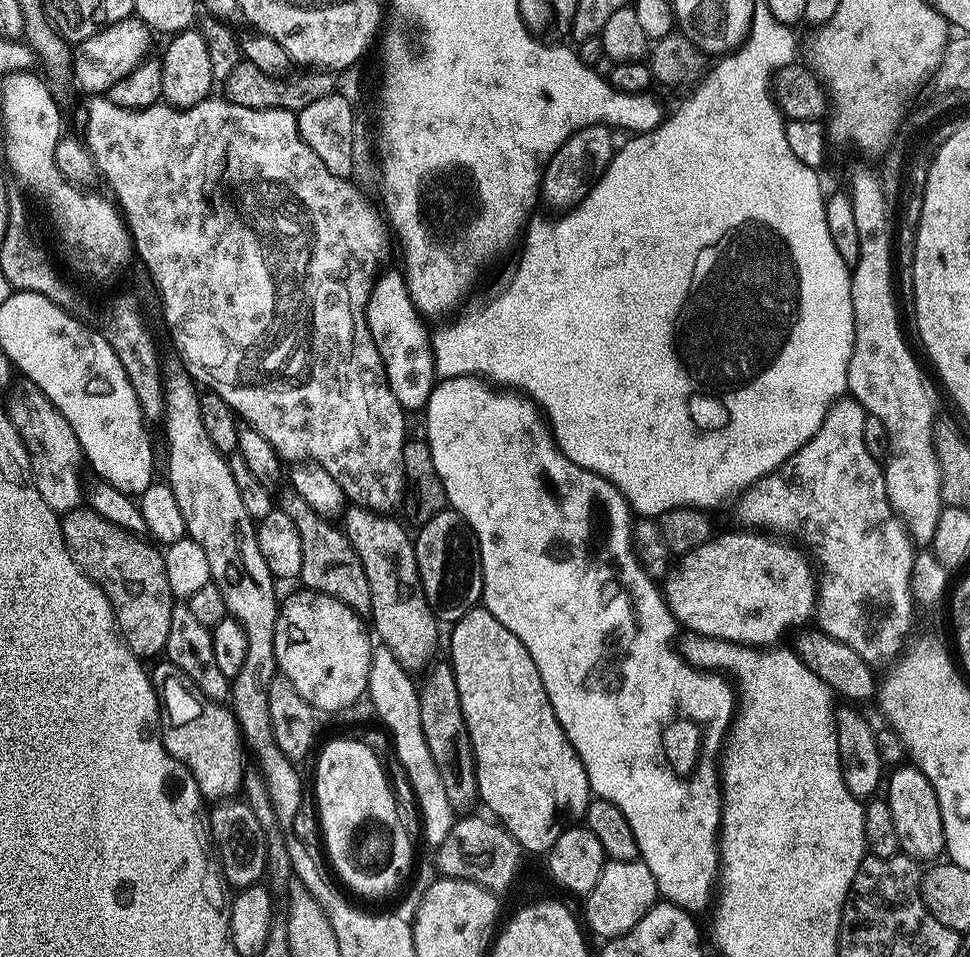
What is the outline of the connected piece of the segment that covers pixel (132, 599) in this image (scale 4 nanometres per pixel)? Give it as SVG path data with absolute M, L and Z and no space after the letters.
M68 506L60 516L66 550L82 574L108 597L108 605L116 615L118 630L125 643L137 654L152 652L161 647L172 625L174 605L168 597L162 574L164 553L141 535L121 531L103 520L92 508Z

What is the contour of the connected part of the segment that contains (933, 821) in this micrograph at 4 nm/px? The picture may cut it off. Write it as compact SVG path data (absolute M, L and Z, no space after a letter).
M915 766L893 767L886 780L886 788L887 784L886 799L890 814L894 814L894 827L898 829L900 852L921 862L935 861L939 857L936 855L944 852L944 827L934 786L930 786L926 774L922 774Z

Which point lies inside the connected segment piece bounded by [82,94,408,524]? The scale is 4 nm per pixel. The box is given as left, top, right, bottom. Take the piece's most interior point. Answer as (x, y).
(268, 261)

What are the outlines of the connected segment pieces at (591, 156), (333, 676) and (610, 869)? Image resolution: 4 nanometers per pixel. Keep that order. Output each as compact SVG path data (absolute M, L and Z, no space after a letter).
M595 124L578 130L544 165L544 174L540 182L543 199L548 199L559 210L567 210L588 195L588 189L593 188L600 175L607 170L612 157L618 151L618 140L615 140L613 129L607 124Z
M297 590L292 596L281 599L276 618L276 629L270 634L272 664L276 667L276 678L284 683L290 692L312 713L320 716L329 716L361 703L362 697L368 691L370 654L374 643L365 621L346 610L346 606L334 602L334 598L326 598L322 594L307 590Z
M609 859L606 874L602 874L602 886L590 898L592 904L592 928L605 941L617 940L626 934L634 934L658 906L665 900L658 876L646 862L622 862Z

